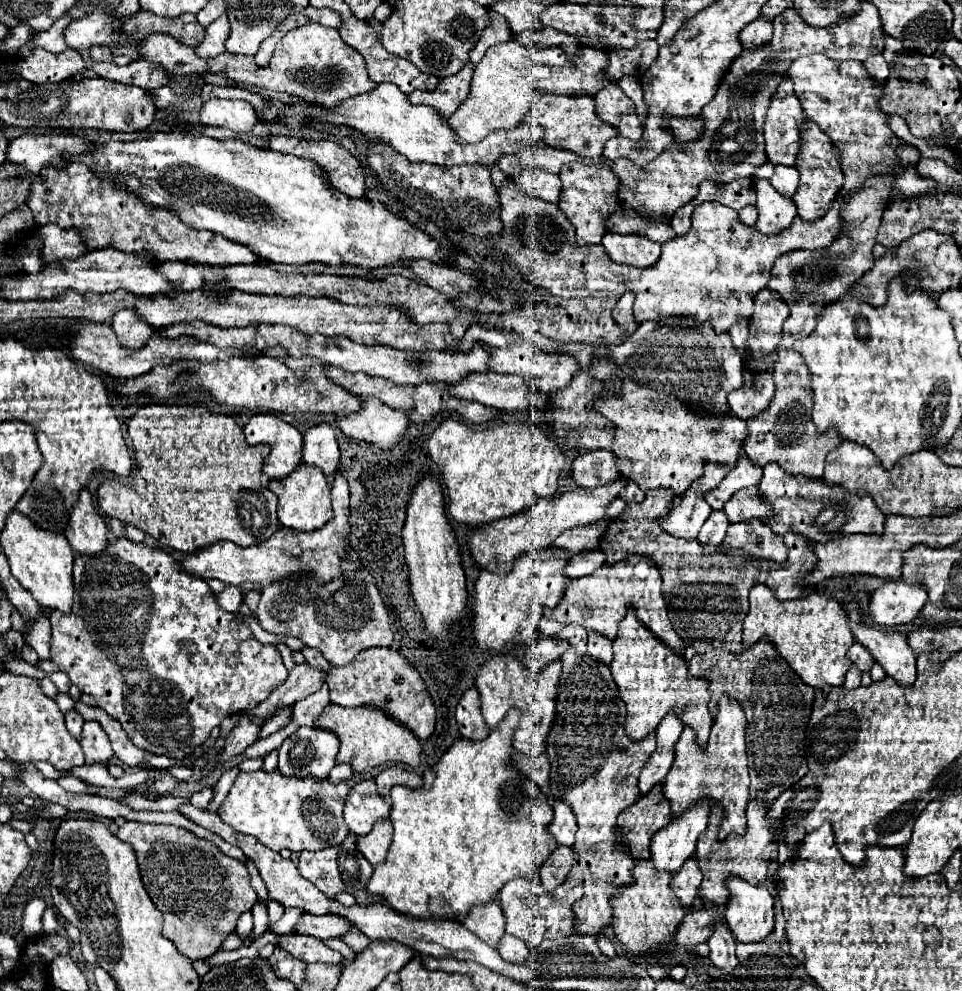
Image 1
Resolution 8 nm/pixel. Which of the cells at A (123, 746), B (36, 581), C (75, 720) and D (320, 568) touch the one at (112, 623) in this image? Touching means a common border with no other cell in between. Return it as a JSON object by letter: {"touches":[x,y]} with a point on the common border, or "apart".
{"A":{"touches":[134,742]},"B":{"touches":[73,591]},"C":"apart","D":{"touches":[187,573]}}

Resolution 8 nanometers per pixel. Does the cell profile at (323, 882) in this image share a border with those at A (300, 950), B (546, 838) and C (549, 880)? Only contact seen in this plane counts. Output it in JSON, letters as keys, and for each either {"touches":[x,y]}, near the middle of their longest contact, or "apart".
{"A":"apart","B":{"touches":[371,892]},"C":"apart"}

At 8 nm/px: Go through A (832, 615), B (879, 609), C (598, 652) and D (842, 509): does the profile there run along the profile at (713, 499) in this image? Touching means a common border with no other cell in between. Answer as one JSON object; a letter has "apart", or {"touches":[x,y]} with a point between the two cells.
{"A":"apart","B":"apart","C":"apart","D":{"touches":[760,477]}}

